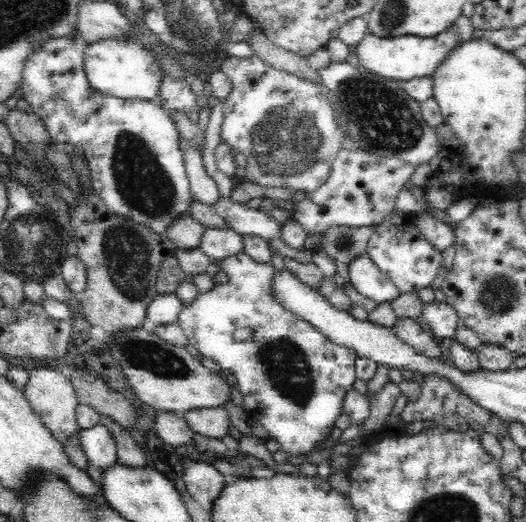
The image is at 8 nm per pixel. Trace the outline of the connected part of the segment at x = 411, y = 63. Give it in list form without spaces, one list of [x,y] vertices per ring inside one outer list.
[[[460,16],[448,30],[444,30],[442,34],[438,34],[434,38],[400,36],[400,38],[384,40],[384,38],[376,38],[376,36],[368,34],[368,36],[364,36],[364,40],[354,50],[356,50],[360,66],[364,66],[370,74],[384,76],[388,80],[408,82],[408,80],[420,80],[420,78],[436,74],[440,64],[444,64],[444,60],[448,60],[448,56],[452,52],[456,52],[458,46],[472,40],[472,34],[474,34],[474,28],[472,28],[470,18]]]

